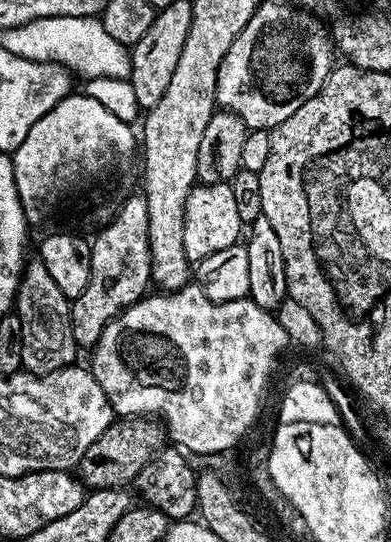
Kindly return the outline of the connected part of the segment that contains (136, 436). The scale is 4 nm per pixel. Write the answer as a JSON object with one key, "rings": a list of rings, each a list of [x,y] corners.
{"rings":[[[125,416],[114,420],[87,448],[79,463],[79,478],[93,490],[116,490],[130,485],[139,476],[143,464],[151,460],[166,445],[167,434],[160,421],[149,416]]]}

